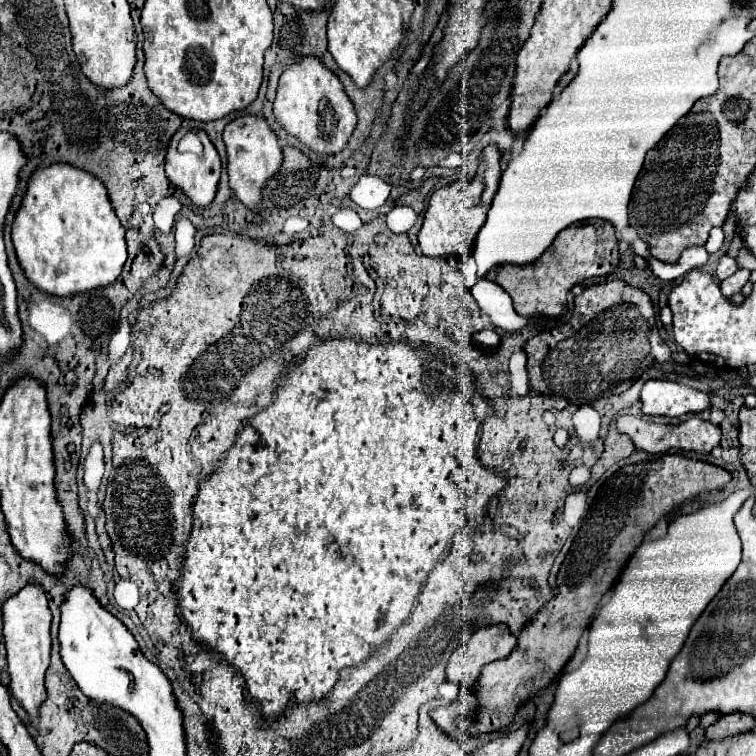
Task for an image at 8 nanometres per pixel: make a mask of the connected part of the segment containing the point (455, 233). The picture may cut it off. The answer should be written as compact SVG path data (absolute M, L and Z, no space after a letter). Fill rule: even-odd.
M494 145L484 149L482 161L478 167L476 177L460 191L450 191L450 187L444 187L440 191L434 191L430 197L426 215L424 215L424 225L418 233L418 243L420 249L426 257L458 257L458 259L468 259L474 249L474 239L480 227L484 225L484 217L490 209L492 197L496 195L500 181L500 153Z

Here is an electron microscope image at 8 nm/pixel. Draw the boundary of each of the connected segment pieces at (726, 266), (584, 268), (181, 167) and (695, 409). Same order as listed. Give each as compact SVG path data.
M724 255L724 257L720 259L720 263L718 263L716 277L718 277L720 281L724 281L724 279L728 279L730 275L734 275L734 273L736 273L736 269L738 269L738 263L736 263L736 259L732 259L732 257Z
M592 219L590 223L576 223L558 233L556 241L544 251L540 259L530 265L498 265L490 271L490 279L496 281L512 297L518 315L534 317L558 317L566 309L568 291L590 277L602 277L614 273L618 265L618 241L612 225Z
M178 129L172 139L170 139L170 145L168 145L168 151L166 151L166 175L168 179L180 187L184 191L186 197L190 197L194 201L194 205L198 207L208 207L216 195L216 187L218 187L218 179L220 179L220 157L216 153L216 147L212 145L212 141L208 139L208 135L204 131L198 131L198 137L202 141L202 147L204 147L204 153L198 157L198 155L192 155L192 153L178 153L178 141L182 139L184 133L188 133L190 129Z
M650 379L642 387L642 413L680 417L686 413L702 413L710 407L710 397L694 387Z

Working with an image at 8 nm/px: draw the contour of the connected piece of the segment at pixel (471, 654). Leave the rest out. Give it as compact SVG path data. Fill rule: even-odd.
M490 625L478 629L464 645L460 645L446 665L446 679L470 689L476 683L476 677L482 665L496 659L504 659L516 647L516 637L506 625Z

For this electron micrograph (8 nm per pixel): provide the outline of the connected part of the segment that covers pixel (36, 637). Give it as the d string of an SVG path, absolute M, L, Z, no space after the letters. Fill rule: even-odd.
M28 585L4 603L4 637L8 649L8 673L12 677L10 689L34 721L38 707L44 701L44 673L50 663L50 619L52 613L40 585Z

